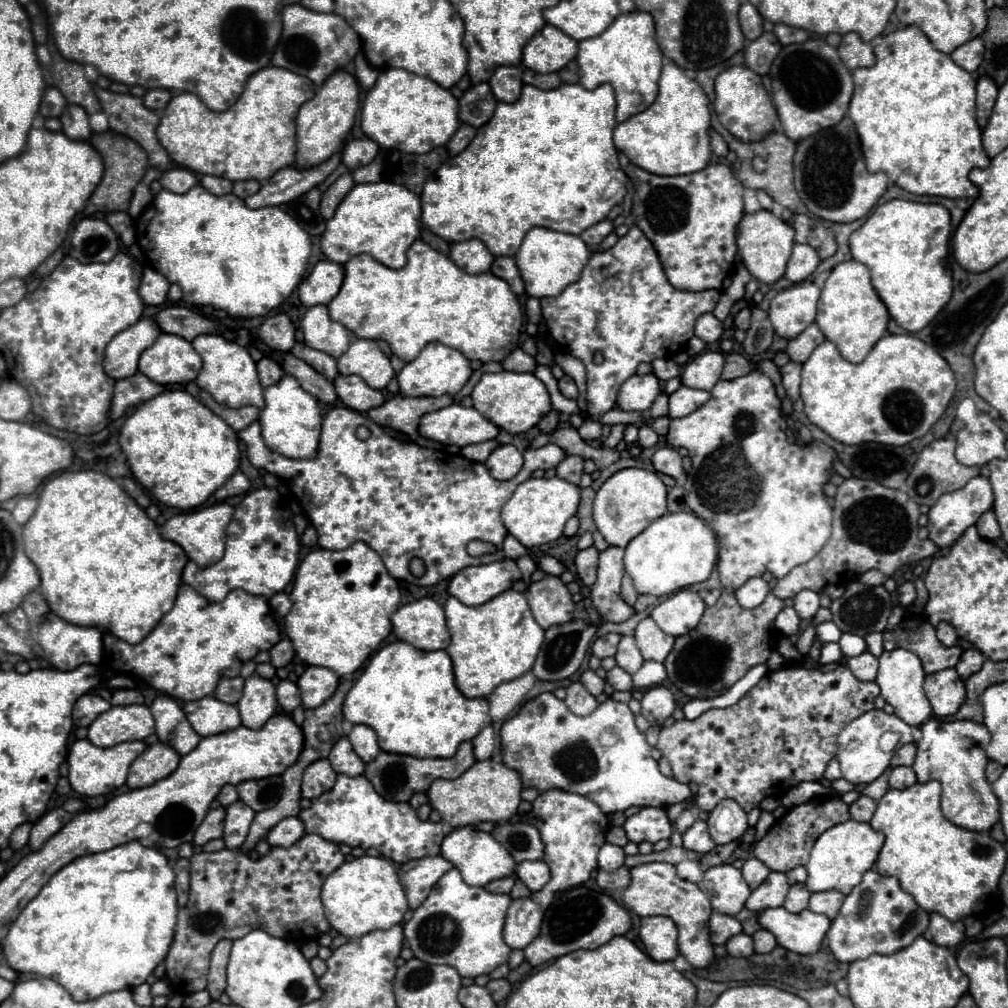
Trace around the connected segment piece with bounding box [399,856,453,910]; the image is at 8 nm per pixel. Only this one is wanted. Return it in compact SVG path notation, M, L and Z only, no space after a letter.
M425 856L419 860L409 860L399 868L399 880L405 888L409 908L419 908L429 896L435 882L453 868L443 856Z

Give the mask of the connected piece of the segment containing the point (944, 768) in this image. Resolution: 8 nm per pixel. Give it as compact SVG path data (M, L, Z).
M929 718L921 724L923 738L917 742L917 758L913 770L919 782L939 780L943 786L941 808L949 822L955 826L983 832L999 820L999 802L985 780L987 754L985 748L991 740L989 730L983 724L971 720L935 720Z

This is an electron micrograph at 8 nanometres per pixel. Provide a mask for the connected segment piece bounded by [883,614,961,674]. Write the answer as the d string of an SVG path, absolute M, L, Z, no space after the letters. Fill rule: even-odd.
M909 614L895 630L883 634L885 650L905 648L919 656L925 674L935 674L945 668L953 668L959 662L961 648L945 648L937 636L935 628L927 622L923 614Z

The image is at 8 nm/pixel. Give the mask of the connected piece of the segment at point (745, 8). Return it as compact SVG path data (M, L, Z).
M749 2L741 4L739 24L741 24L741 32L747 40L755 40L757 36L763 34L763 18L757 12L757 8L753 8L753 4L749 4Z

